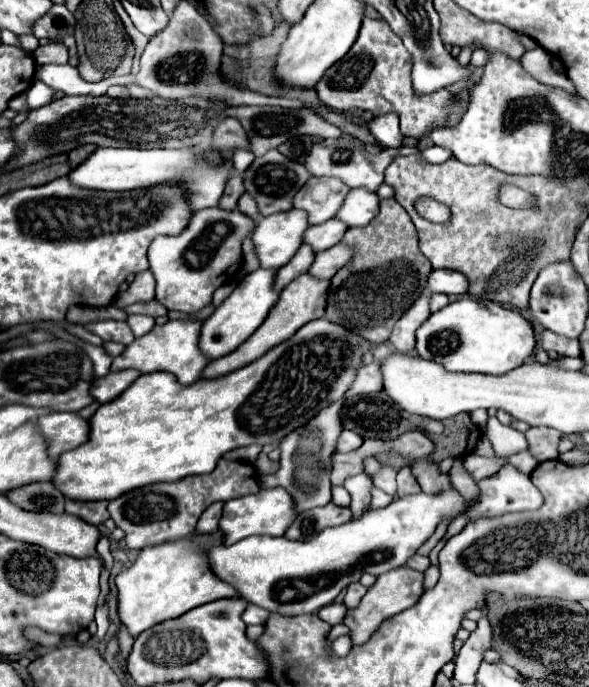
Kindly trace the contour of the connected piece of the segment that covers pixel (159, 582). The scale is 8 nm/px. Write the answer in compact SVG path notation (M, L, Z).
M220 532L208 536L186 536L176 542L150 546L140 550L136 562L116 576L118 616L132 638L164 620L182 616L196 606L236 596L232 586L220 582L208 568L204 550L214 544L220 544Z

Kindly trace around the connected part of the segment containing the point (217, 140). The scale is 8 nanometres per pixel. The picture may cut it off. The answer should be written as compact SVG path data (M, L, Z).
M224 118L220 126L214 130L212 136L212 148L222 148L222 150L250 150L250 140L240 122L236 118Z

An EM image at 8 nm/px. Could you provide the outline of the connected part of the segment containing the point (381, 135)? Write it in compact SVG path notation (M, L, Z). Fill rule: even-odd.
M336 110L338 114L346 114L354 124L360 124L364 126L380 144L384 144L386 148L398 148L402 146L402 134L400 134L400 118L396 112L388 112L388 114L382 114L382 116L374 116L370 120L364 120L356 114L350 114L350 112L342 112L342 110Z

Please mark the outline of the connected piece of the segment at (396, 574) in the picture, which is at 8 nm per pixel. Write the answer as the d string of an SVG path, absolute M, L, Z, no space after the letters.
M443 538L432 549L429 554L429 558L432 565L424 574L422 572L416 572L416 570L408 570L408 568L394 568L386 574L380 574L378 580L374 582L372 588L368 588L368 592L364 594L364 598L360 600L360 604L356 608L350 608L344 616L344 626L350 628L350 640L352 640L352 646L360 646L364 642L368 642L368 638L372 636L372 632L378 628L378 624L410 606L416 604L416 600L422 596L424 588L432 588L436 582L438 582L438 568L439 565L438 554L446 544L446 540Z

